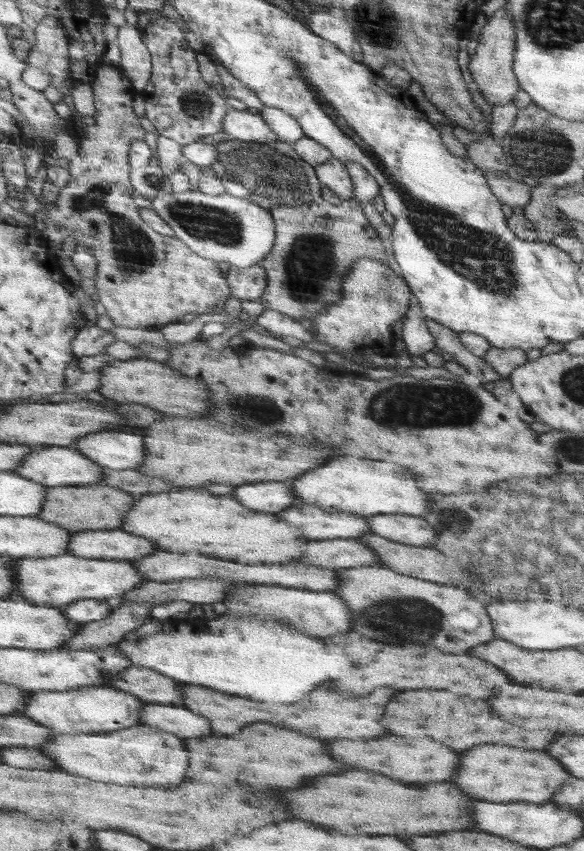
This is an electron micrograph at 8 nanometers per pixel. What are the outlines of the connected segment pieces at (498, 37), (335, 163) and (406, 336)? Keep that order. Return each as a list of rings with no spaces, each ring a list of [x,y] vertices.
[[[503,7],[488,19],[481,32],[476,54],[470,56],[468,68],[487,103],[493,107],[504,106],[512,103],[512,98],[520,92],[521,87],[513,69],[517,53],[517,27],[511,15],[507,14],[507,8]]]
[[[330,158],[324,164],[315,167],[315,173],[322,186],[328,186],[342,201],[352,197],[352,179],[342,161]]]
[[[417,303],[416,310],[410,310],[410,313],[402,317],[402,334],[406,350],[410,355],[422,356],[428,351],[436,351],[434,337],[424,323],[424,315]]]

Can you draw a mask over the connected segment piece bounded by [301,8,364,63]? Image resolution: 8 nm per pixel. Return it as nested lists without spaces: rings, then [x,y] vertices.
[[[337,8],[335,11],[323,11],[312,9],[312,14],[301,18],[309,30],[328,40],[334,42],[336,47],[356,62],[364,62],[361,45],[357,42],[352,27],[345,21],[345,15]]]

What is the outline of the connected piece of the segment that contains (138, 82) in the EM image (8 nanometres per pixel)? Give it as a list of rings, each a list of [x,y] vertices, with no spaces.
[[[128,22],[121,26],[118,39],[123,54],[120,67],[141,93],[150,84],[154,74],[153,55],[145,44],[143,34],[138,26]]]

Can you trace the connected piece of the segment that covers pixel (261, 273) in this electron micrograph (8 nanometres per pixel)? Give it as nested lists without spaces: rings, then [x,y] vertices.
[[[260,264],[244,268],[231,265],[227,278],[234,296],[241,301],[257,300],[268,288],[268,272]]]

